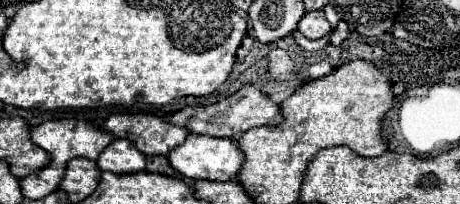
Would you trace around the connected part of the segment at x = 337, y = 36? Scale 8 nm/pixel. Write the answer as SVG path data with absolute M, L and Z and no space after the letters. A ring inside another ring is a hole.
M339 21L337 27L331 31L331 43L333 43L333 45L339 45L343 39L347 39L347 35L349 35L349 27L347 27L347 23Z

